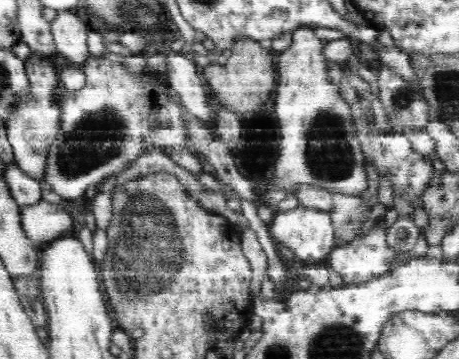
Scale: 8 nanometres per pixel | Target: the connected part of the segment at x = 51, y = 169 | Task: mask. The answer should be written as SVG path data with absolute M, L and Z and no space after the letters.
M94 56L84 68L84 88L75 91L59 88L57 92L60 132L46 158L45 181L62 199L79 202L91 185L119 172L129 160L143 154L145 148L157 148L167 154L181 146L197 155L194 144L187 141L181 106L169 102L167 86L159 78L143 76L133 80L123 66Z

